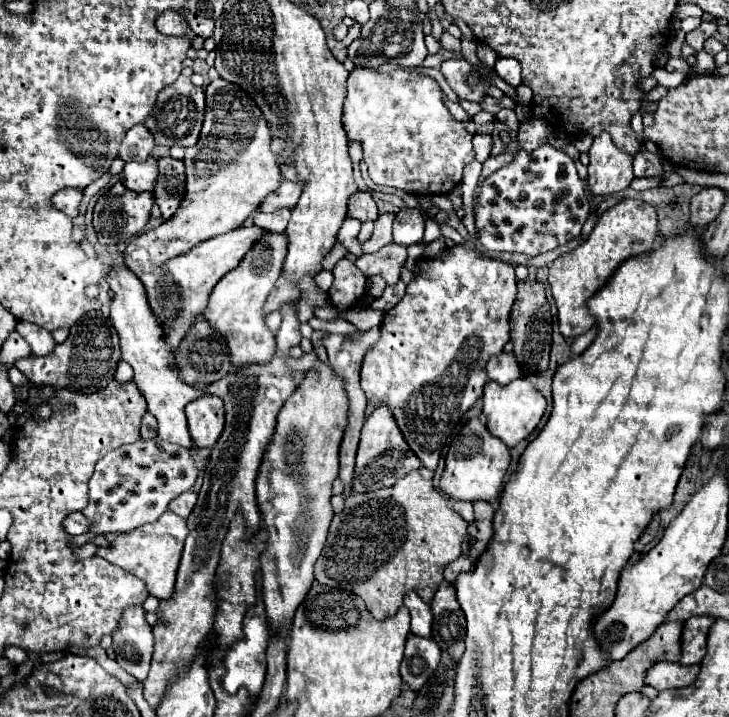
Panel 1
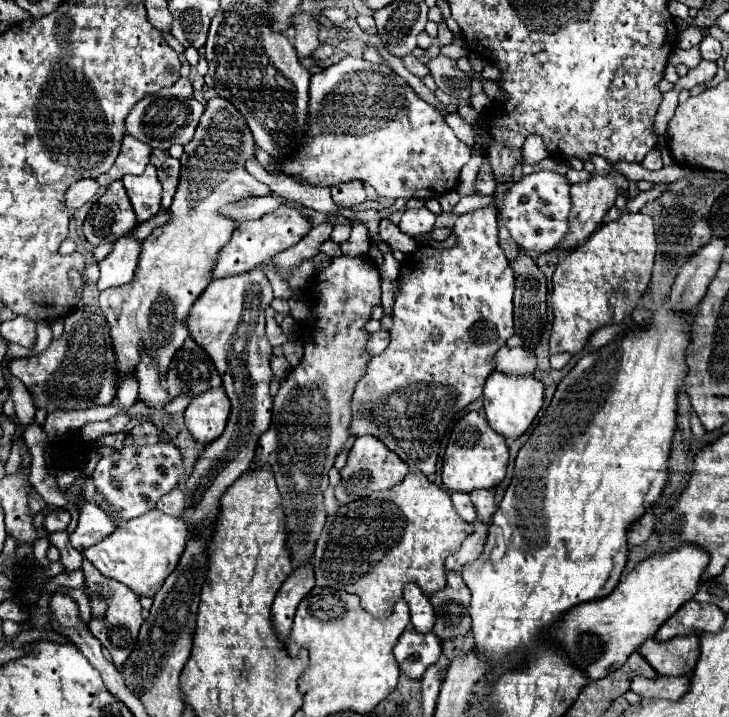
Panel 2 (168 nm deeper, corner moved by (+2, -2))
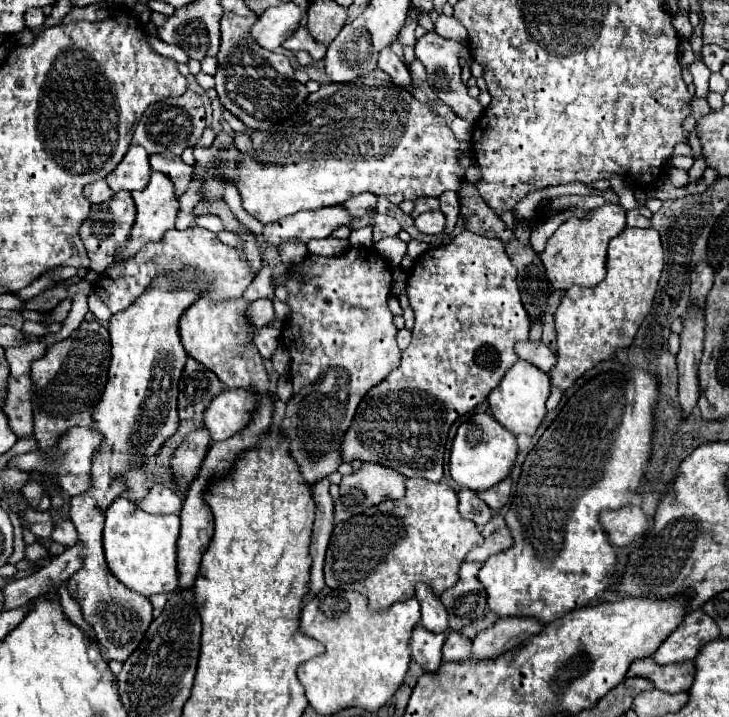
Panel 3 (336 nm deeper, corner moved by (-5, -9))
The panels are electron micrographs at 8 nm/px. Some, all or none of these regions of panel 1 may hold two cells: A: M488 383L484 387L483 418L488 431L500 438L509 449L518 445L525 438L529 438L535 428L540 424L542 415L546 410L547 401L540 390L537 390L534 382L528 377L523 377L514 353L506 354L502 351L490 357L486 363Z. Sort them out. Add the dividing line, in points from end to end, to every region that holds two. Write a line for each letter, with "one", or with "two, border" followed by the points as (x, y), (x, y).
A: two, border (522, 377), (520, 376), (505, 384), (498, 384), (492, 380), (488, 381)

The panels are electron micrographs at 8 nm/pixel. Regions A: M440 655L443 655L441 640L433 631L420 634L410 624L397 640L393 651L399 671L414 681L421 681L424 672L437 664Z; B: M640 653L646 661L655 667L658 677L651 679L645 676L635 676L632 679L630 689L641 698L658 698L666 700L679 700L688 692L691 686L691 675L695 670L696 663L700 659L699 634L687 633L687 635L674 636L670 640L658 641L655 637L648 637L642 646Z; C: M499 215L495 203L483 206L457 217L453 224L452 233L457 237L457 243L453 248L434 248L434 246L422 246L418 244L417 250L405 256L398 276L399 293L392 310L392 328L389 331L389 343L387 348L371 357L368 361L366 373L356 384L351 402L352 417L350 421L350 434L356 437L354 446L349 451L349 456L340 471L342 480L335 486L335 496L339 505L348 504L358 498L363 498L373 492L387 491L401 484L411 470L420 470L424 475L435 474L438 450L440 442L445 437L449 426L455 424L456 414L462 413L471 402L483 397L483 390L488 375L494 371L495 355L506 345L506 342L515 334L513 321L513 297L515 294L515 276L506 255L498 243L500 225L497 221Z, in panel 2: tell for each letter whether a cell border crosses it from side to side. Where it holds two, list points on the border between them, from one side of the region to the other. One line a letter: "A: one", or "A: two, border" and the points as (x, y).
A: one
B: two, border (659, 675), (675, 675), (690, 675)
C: two, border (356, 437), (364, 434), (377, 436), (411, 469)

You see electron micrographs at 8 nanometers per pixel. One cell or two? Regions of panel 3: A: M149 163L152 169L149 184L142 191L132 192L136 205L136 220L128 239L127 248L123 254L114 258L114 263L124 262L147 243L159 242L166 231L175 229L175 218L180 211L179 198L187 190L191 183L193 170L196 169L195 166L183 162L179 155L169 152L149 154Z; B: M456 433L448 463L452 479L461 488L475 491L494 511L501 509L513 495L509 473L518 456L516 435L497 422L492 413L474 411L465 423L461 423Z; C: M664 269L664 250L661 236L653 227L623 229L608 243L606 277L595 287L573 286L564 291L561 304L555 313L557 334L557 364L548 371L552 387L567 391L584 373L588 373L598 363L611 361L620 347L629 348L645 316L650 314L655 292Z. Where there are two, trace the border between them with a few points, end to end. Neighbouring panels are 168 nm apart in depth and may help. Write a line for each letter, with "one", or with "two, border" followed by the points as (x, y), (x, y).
A: two, border (152, 171), (160, 171), (170, 180), (174, 185), (175, 195), (178, 198)
B: two, border (508, 476), (493, 486), (482, 488), (476, 492)
C: one

